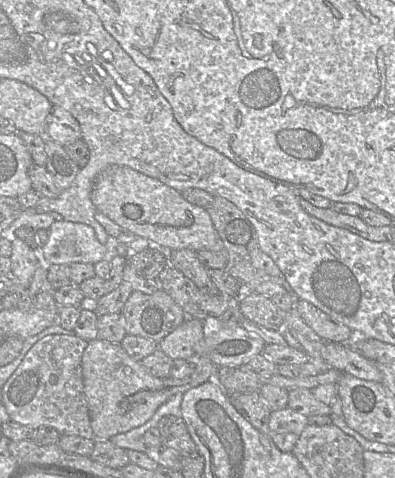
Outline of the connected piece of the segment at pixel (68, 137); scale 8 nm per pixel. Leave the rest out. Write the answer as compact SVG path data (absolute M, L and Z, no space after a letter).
M53 105L46 124L45 137L66 146L81 139L81 127L70 112Z

